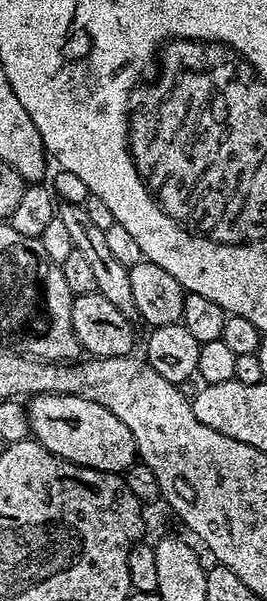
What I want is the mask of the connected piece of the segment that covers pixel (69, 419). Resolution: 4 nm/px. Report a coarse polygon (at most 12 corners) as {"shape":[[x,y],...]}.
{"shape":[[39,393],[30,436],[102,473],[136,464],[133,431],[93,399]]}

